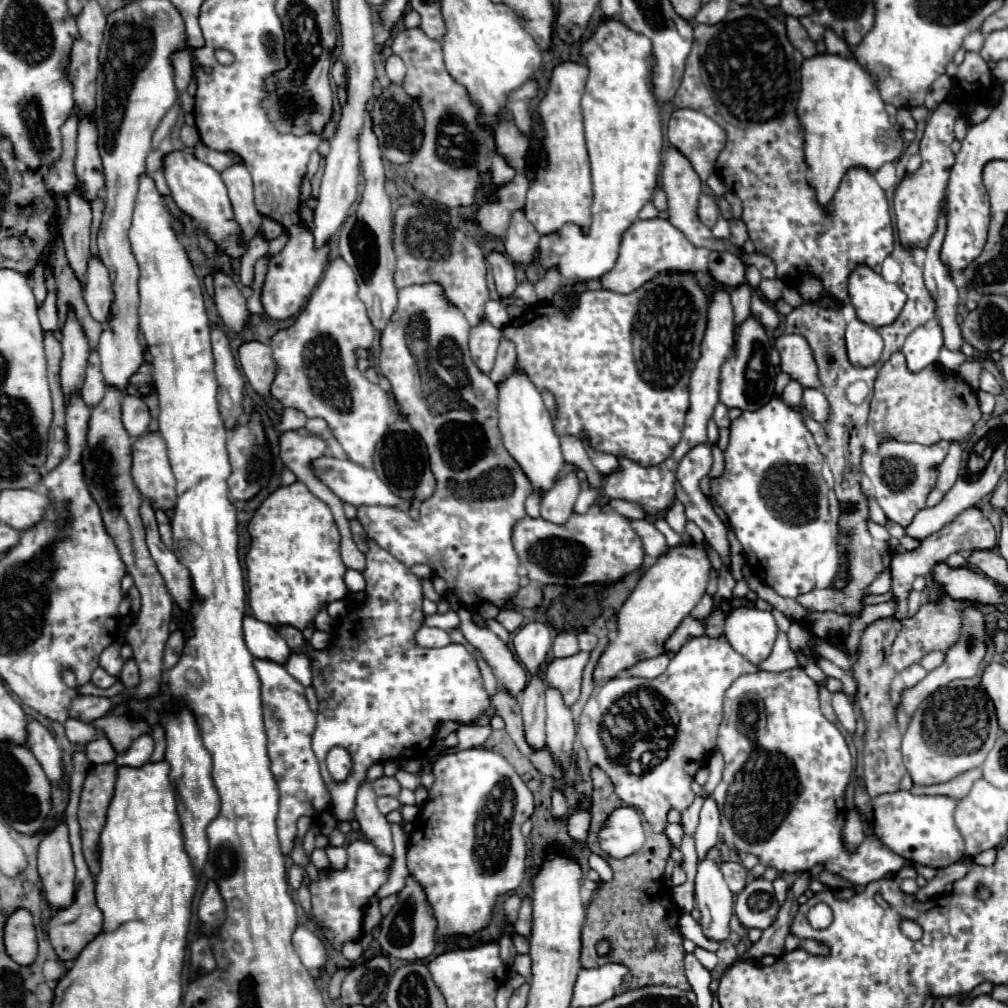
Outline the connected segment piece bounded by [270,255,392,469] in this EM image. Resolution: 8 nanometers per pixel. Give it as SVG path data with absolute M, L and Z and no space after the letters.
M338 255L328 263L322 281L318 283L316 291L310 295L306 307L300 311L296 323L290 325L288 329L278 331L270 341L278 365L278 375L272 383L272 395L282 403L282 407L296 407L304 411L308 417L324 417L328 421L328 427L336 435L338 443L346 451L348 459L366 469L374 469L376 443L384 437L388 423L392 419L392 409L388 405L386 391L380 385L368 381L366 375L362 375L362 371L358 369L356 351L370 349L378 335L380 333L374 329L366 305L358 297L356 273Z

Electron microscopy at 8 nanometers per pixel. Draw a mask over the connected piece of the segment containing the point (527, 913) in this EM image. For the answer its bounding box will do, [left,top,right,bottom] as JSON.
[514,897,532,937]

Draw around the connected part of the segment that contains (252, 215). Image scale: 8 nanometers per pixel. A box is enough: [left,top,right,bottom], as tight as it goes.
[222,167,264,241]

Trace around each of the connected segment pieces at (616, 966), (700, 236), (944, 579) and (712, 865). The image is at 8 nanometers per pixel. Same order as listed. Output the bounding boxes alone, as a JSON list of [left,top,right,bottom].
[[572,963,632,1007],[662,147,726,249],[934,565,1006,611],[696,847,734,943]]

